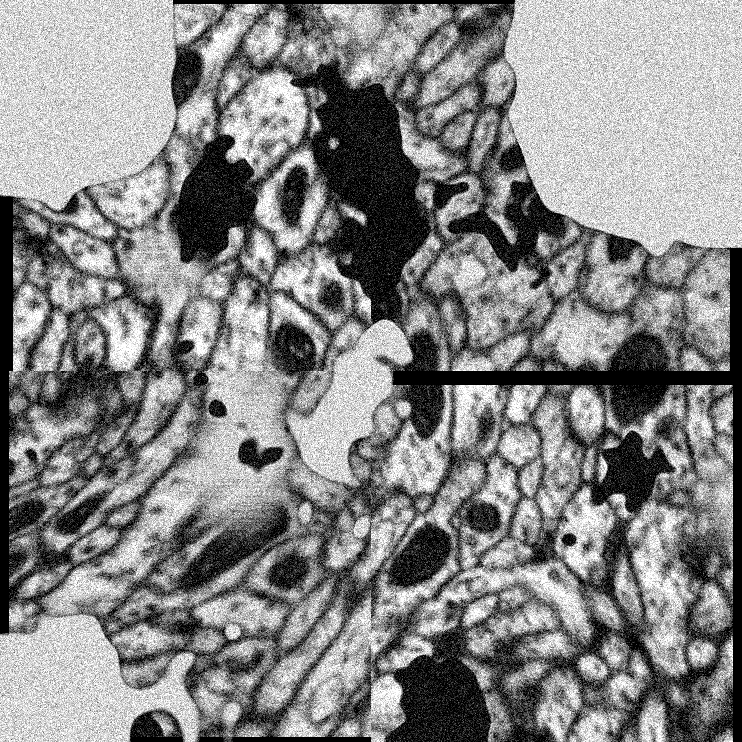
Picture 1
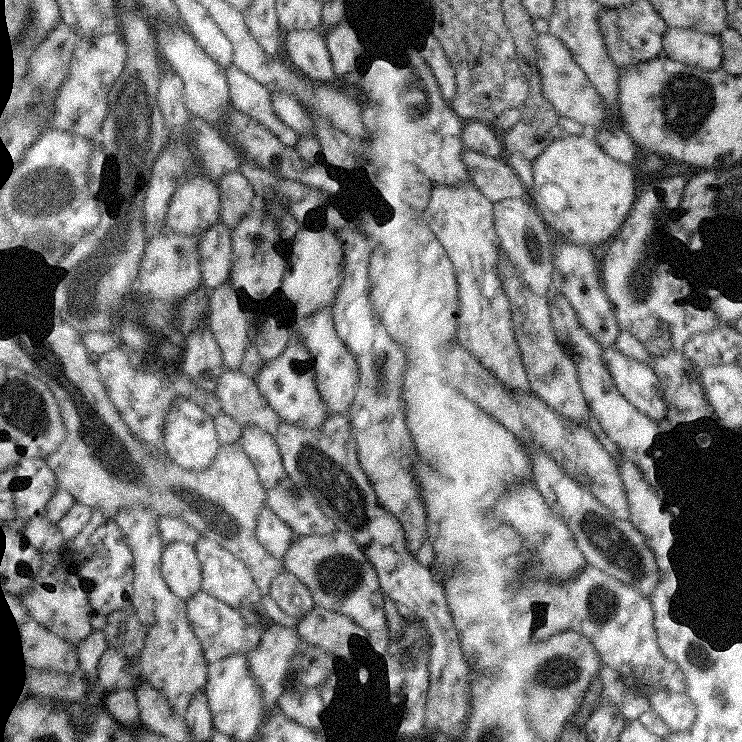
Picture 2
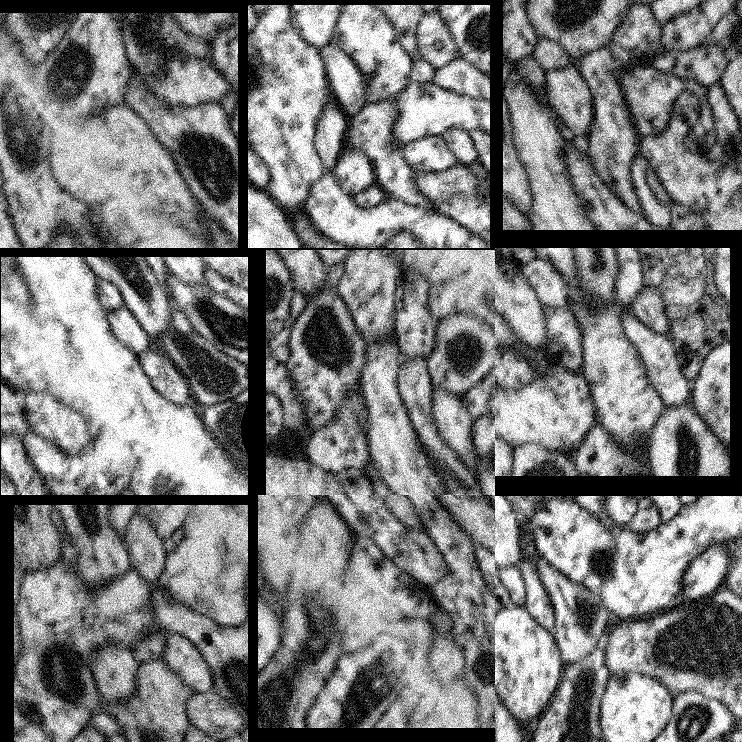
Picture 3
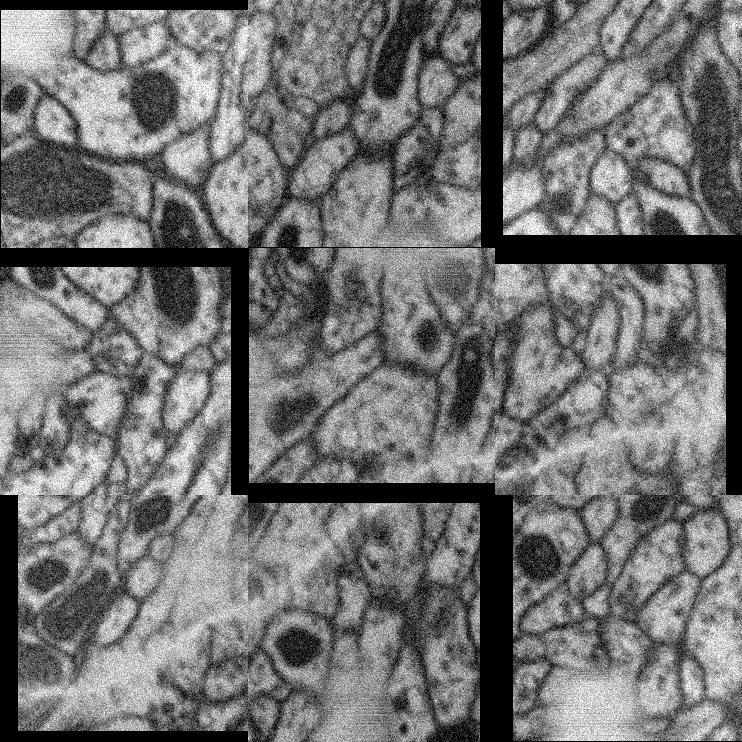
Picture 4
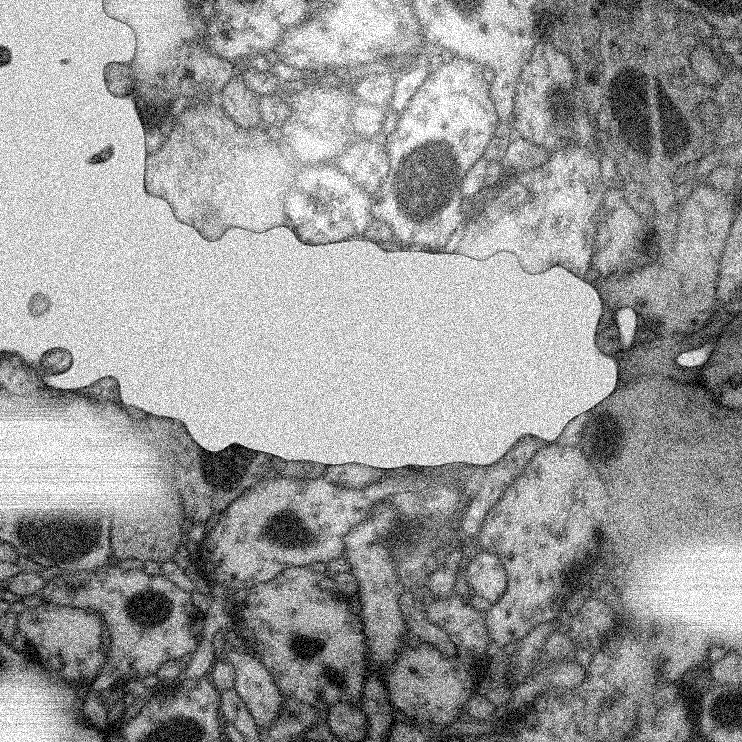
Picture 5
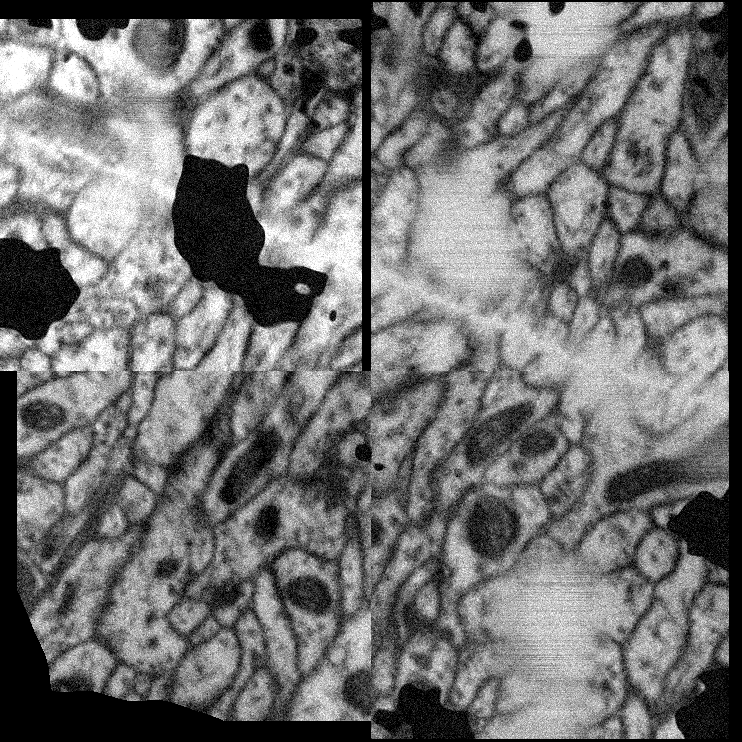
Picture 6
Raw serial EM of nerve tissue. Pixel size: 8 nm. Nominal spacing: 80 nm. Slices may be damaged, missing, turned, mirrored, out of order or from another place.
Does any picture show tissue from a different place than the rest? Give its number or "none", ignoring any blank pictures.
5

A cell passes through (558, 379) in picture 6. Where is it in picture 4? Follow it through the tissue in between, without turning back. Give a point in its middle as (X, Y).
(541, 370)

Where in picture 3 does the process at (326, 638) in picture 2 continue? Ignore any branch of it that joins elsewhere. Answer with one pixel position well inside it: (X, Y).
(459, 77)

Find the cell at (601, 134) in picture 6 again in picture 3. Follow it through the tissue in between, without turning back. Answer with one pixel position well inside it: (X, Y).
(446, 661)

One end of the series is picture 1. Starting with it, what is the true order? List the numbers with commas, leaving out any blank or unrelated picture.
1, 3, 4, 2, 6

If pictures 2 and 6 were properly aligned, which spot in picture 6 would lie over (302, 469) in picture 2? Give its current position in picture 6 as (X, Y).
(537, 417)

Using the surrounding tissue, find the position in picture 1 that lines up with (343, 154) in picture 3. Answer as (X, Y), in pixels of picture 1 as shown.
(613, 628)

